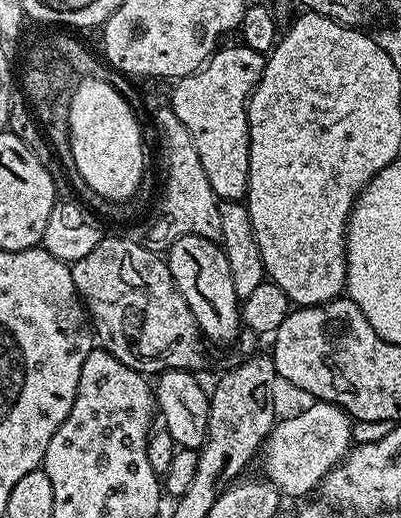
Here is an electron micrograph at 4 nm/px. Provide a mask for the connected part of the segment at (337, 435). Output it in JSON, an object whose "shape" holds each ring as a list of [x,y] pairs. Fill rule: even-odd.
{"shape":[[[318,401],[312,402],[310,404],[312,407],[307,407],[304,411],[299,411],[296,415],[291,415],[288,419],[280,418],[278,422],[275,423],[271,432],[268,433],[266,442],[263,443],[261,447],[261,457],[263,455],[263,471],[262,474],[265,476],[267,482],[274,485],[276,489],[278,489],[280,496],[286,497],[287,495],[291,499],[299,499],[302,500],[304,497],[302,495],[307,495],[311,490],[318,488],[320,484],[322,484],[323,479],[332,469],[340,463],[341,460],[346,457],[348,451],[351,450],[353,446],[353,440],[351,440],[351,426],[353,426],[353,420],[350,415],[347,414],[346,411],[341,410],[337,405],[333,405],[332,403],[320,403]]]}

